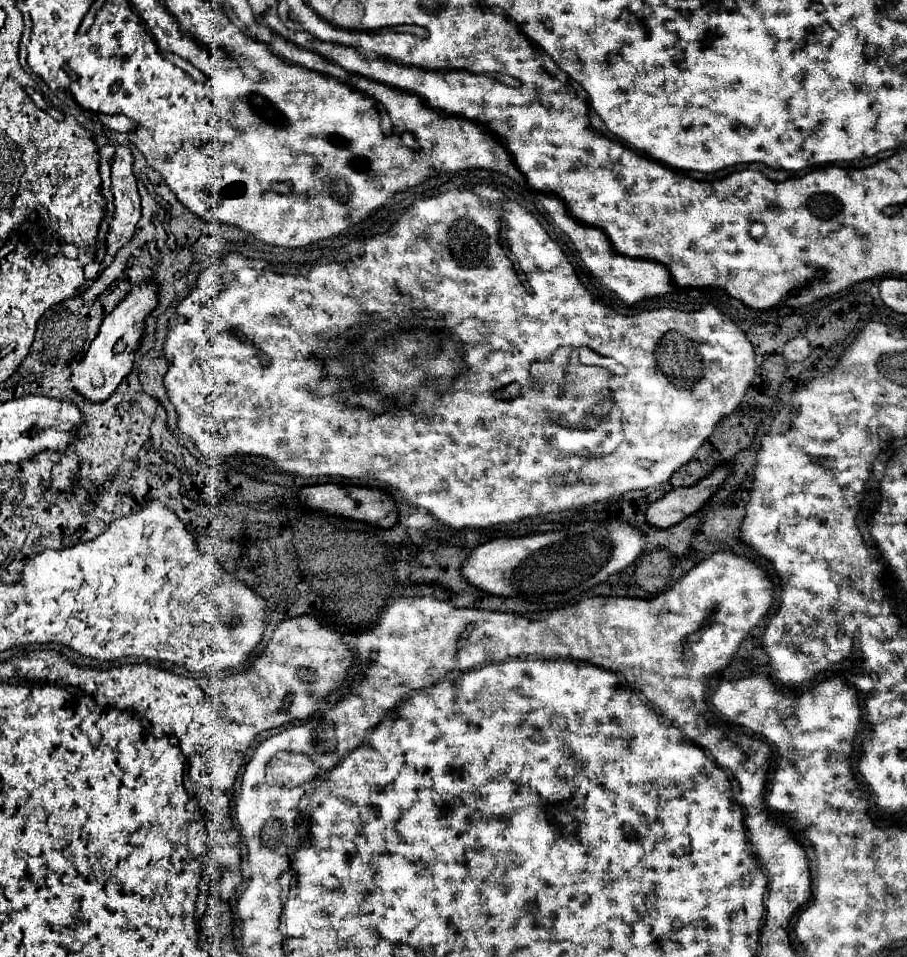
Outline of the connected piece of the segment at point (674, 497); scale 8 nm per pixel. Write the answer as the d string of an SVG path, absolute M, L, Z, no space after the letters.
M723 465L723 467L717 467L709 477L701 479L693 487L679 487L669 491L659 501L649 505L645 513L647 523L657 529L669 529L677 525L685 517L697 513L703 507L703 503L717 491L717 487L725 481L727 475L729 475L729 469Z

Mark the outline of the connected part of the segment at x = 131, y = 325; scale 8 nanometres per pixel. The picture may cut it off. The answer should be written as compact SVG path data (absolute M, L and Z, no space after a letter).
M141 283L113 309L113 313L109 313L103 319L97 337L93 339L89 351L85 353L85 357L73 369L73 375L71 375L71 385L79 395L83 395L87 401L105 401L117 389L117 385L123 381L123 377L129 375L135 353L139 349L141 335L143 335L143 331L141 331L143 319L145 319L145 315L151 313L155 303L157 303L155 285Z

